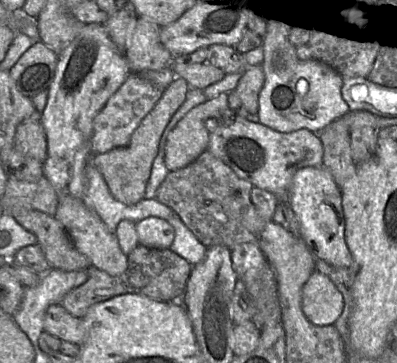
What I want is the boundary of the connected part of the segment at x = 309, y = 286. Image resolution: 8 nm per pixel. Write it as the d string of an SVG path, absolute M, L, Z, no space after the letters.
M315 269L303 285L301 307L313 324L332 325L343 311L343 294L327 275Z

